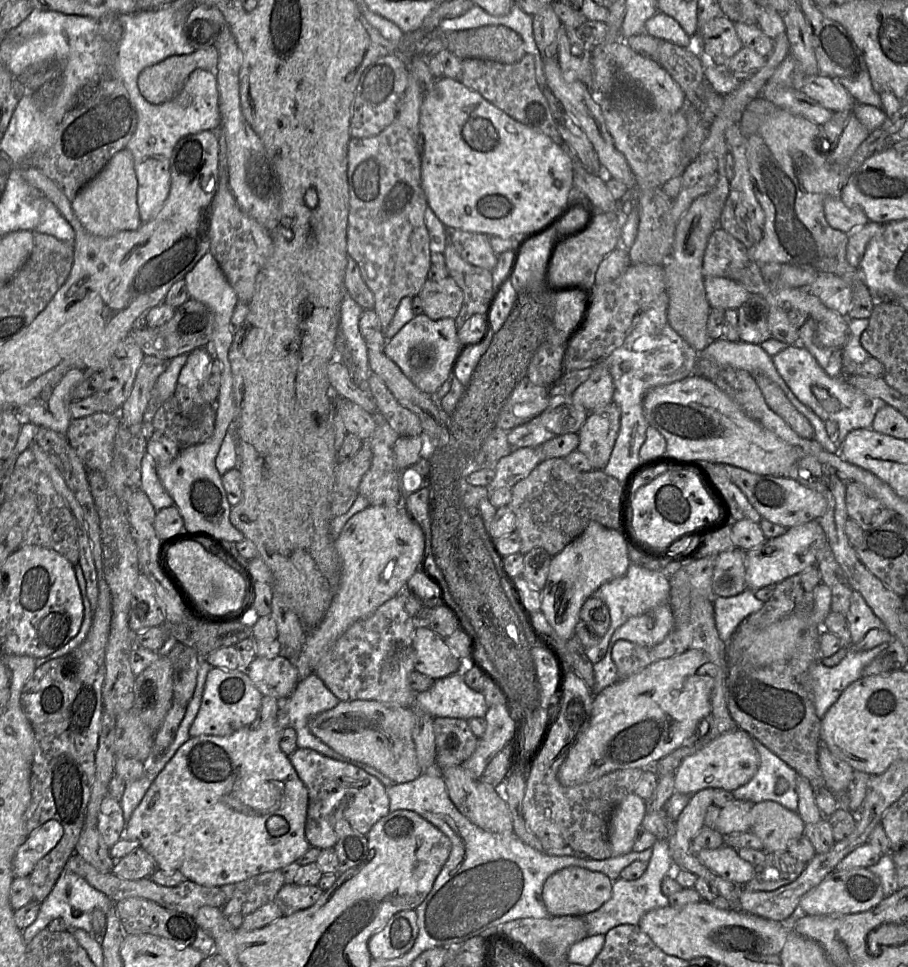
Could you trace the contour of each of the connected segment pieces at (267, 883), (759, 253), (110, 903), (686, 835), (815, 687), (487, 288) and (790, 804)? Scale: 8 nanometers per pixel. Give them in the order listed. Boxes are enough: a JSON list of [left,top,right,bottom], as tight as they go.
[[222,870,284,917],[740,96,892,319],[22,869,115,944],[675,789,714,853],[809,643,890,720],[443,231,494,331],[732,738,798,812]]

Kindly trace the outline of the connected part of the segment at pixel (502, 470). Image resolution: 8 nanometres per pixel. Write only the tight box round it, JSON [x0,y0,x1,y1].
[487,446,542,495]

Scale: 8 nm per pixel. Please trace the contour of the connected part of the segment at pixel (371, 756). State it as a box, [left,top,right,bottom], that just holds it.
[308,700,422,784]

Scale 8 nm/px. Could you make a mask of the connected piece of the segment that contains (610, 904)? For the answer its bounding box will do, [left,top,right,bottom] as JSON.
[584,839,673,936]

